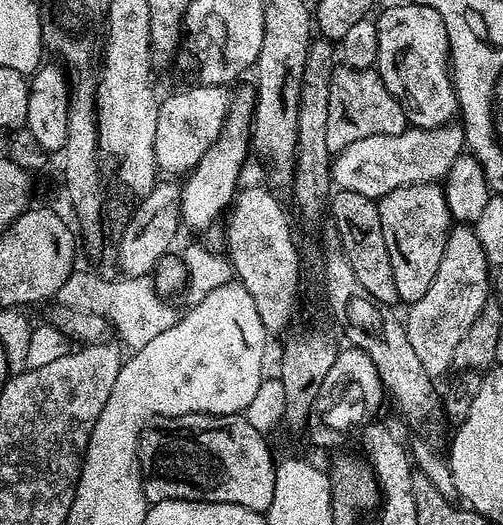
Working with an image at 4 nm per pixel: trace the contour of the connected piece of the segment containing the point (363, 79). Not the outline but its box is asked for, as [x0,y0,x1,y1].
[327,66,407,153]

